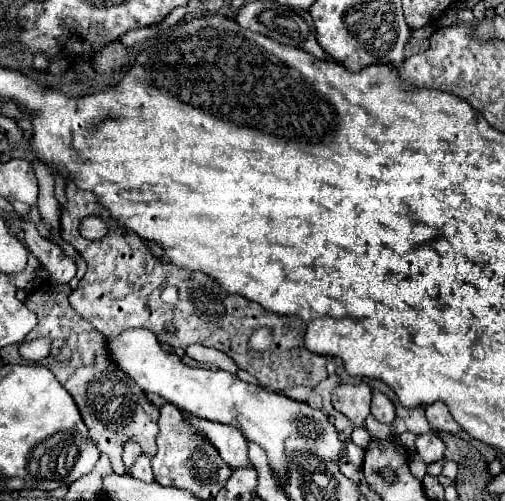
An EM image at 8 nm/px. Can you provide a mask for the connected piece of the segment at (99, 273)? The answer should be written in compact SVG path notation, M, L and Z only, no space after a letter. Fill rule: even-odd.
M67 182L65 196L67 202L61 206L61 236L83 254L89 266L87 274L79 280L77 290L71 292L69 304L105 338L119 336L127 328L147 328L159 342L173 348L187 348L191 344L211 346L225 352L235 360L239 370L253 374L263 388L273 392L291 386L315 388L327 378L327 358L303 348L303 322L299 318L279 316L239 294L227 294L215 278L203 272L187 272L171 262L161 262L151 254L147 240L115 222L109 222L111 218L107 208L99 204L93 192L79 190L73 182ZM91 214L99 214L107 224L111 224L107 236L101 240L87 240L79 234L79 222ZM167 288L177 290L177 300L161 298ZM167 320L177 328L173 334L163 330ZM257 328L269 328L273 332L273 342L265 352L257 352L249 346L249 338Z

